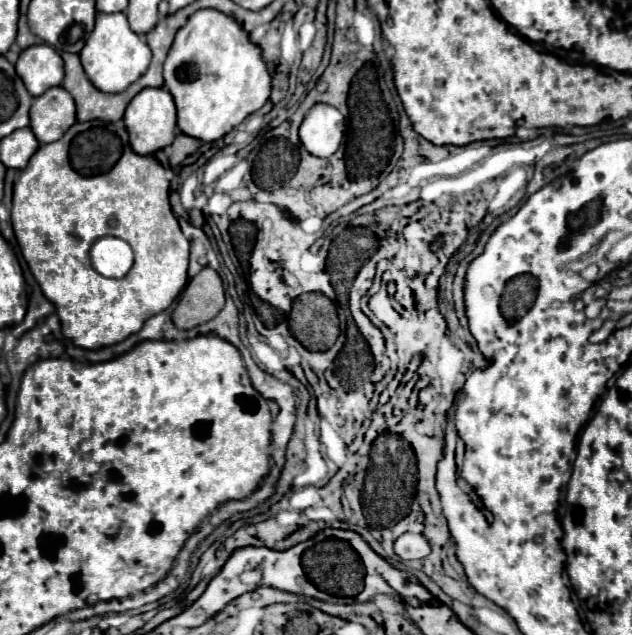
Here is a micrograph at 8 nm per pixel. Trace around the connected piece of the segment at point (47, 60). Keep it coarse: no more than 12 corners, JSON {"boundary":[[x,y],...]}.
{"boundary":[[50,45],[20,53],[16,73],[32,97],[64,79],[64,61]]}

